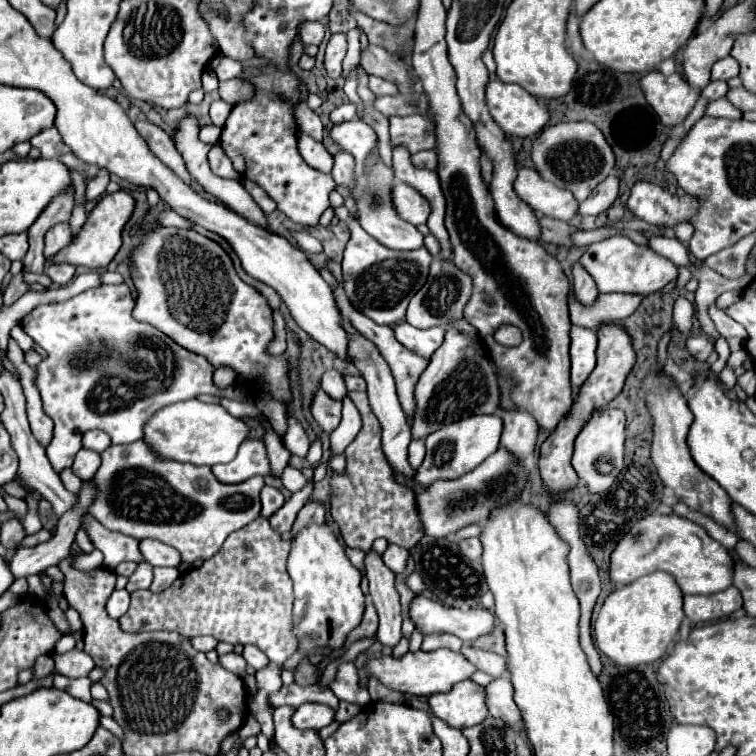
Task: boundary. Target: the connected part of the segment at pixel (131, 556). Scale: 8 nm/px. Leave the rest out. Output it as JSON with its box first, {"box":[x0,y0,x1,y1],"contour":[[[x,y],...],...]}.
{"box":[83,514,145,570],"contour":[[[89,514],[83,518],[83,526],[87,528],[87,534],[89,534],[93,546],[103,552],[103,556],[105,556],[103,566],[105,566],[105,568],[115,570],[115,566],[117,566],[119,562],[123,562],[123,560],[137,562],[137,564],[145,562],[143,556],[141,556],[141,552],[139,552],[139,540],[103,528],[103,526],[101,526],[93,516],[89,516]]]}

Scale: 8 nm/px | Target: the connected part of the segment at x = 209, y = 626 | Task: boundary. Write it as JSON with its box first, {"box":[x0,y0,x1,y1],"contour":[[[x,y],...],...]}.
{"box":[119,516,299,740],"contour":[[[259,516],[245,528],[229,534],[213,558],[191,572],[183,572],[167,590],[159,594],[135,590],[129,610],[119,618],[121,628],[127,632],[175,630],[187,638],[213,636],[219,642],[255,644],[261,648],[271,664],[255,674],[259,692],[253,694],[249,710],[259,720],[261,732],[269,740],[273,738],[273,708],[267,704],[267,698],[281,688],[283,662],[299,648],[293,636],[291,616],[293,584],[285,568],[289,548],[291,542],[283,542],[281,536],[271,530],[269,520]]]}

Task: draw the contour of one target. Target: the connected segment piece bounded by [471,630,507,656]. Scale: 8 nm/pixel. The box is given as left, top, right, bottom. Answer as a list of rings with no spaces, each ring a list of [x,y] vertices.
[[[495,630],[491,636],[477,638],[471,646],[473,648],[481,648],[481,650],[489,650],[489,652],[495,652],[495,654],[501,654],[501,656],[507,656],[507,652],[505,652],[505,638],[503,638],[501,630]]]

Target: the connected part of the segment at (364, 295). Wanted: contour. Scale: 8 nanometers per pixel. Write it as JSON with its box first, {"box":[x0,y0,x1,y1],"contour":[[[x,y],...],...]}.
{"box":[335,206,433,326],"contour":[[[345,206],[335,208],[335,214],[351,230],[351,240],[347,242],[341,266],[343,266],[343,288],[353,308],[369,316],[371,320],[377,320],[377,324],[389,326],[389,324],[403,322],[409,300],[417,294],[417,290],[427,280],[429,264],[433,256],[429,254],[425,246],[417,250],[409,250],[409,252],[385,248],[359,226],[355,216]]]}

